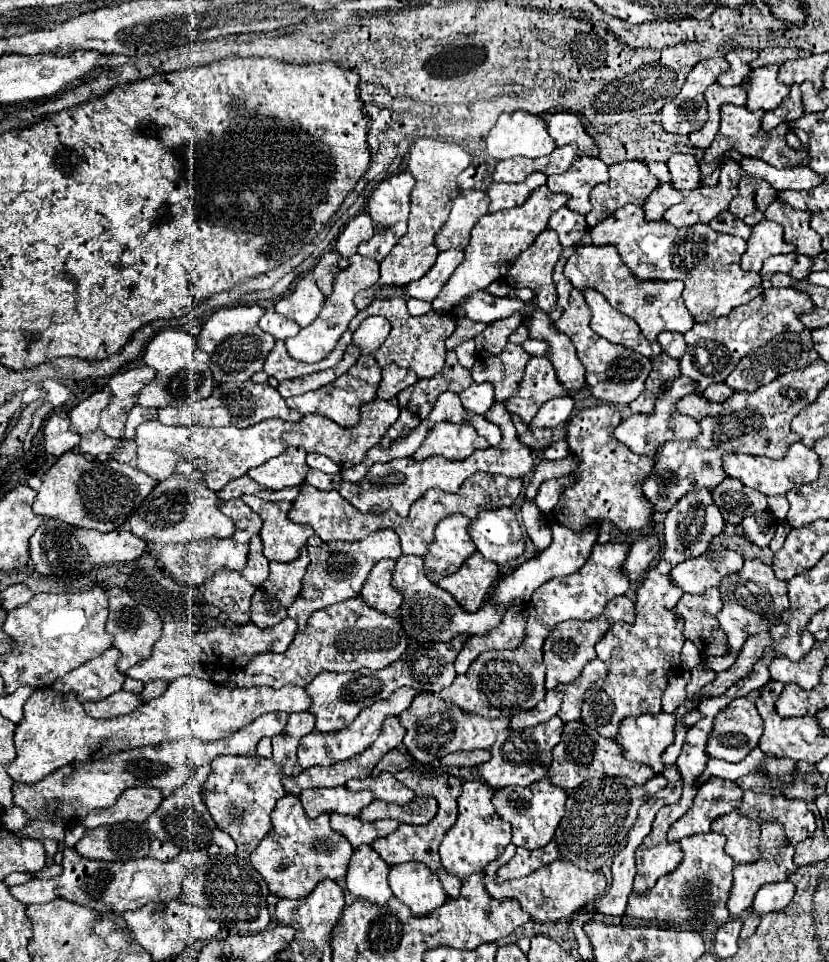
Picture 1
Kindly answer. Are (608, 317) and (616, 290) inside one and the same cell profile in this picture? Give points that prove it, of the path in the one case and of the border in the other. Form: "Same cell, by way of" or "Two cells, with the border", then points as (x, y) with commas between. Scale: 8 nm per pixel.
Two cells, with the border (583, 291), (592, 289), (596, 290), (596, 292), (601, 292), (610, 303), (610, 306), (616, 308), (623, 315), (632, 318), (644, 335)

